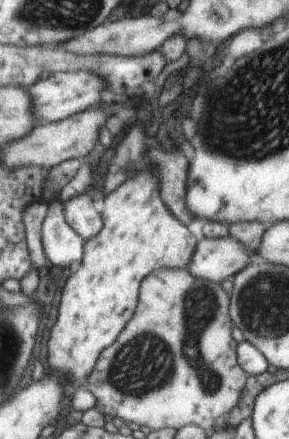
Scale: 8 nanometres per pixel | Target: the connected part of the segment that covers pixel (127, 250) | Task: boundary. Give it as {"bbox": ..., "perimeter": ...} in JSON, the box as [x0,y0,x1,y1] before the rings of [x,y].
{"bbox":[48,168,197,399],"perimeter":[[[148,168],[147,170],[140,170],[137,174],[134,174],[131,178],[128,178],[122,183],[115,191],[110,193],[104,198],[104,209],[101,213],[103,219],[103,226],[98,235],[95,235],[92,239],[89,239],[83,245],[83,258],[80,265],[73,269],[72,274],[67,279],[66,285],[62,292],[62,298],[58,309],[58,316],[56,323],[51,328],[50,338],[48,339],[48,361],[53,371],[57,374],[64,374],[68,379],[67,384],[67,399],[70,399],[74,392],[82,387],[86,383],[91,371],[94,369],[95,363],[99,358],[99,355],[109,345],[112,345],[116,338],[121,334],[121,331],[126,327],[126,324],[134,315],[138,300],[139,300],[139,287],[143,282],[143,279],[151,274],[154,270],[162,268],[186,268],[192,259],[195,247],[197,246],[197,240],[193,234],[188,230],[179,219],[168,209],[168,206],[163,202],[160,193],[161,181],[158,179],[158,171],[156,169]]]}

